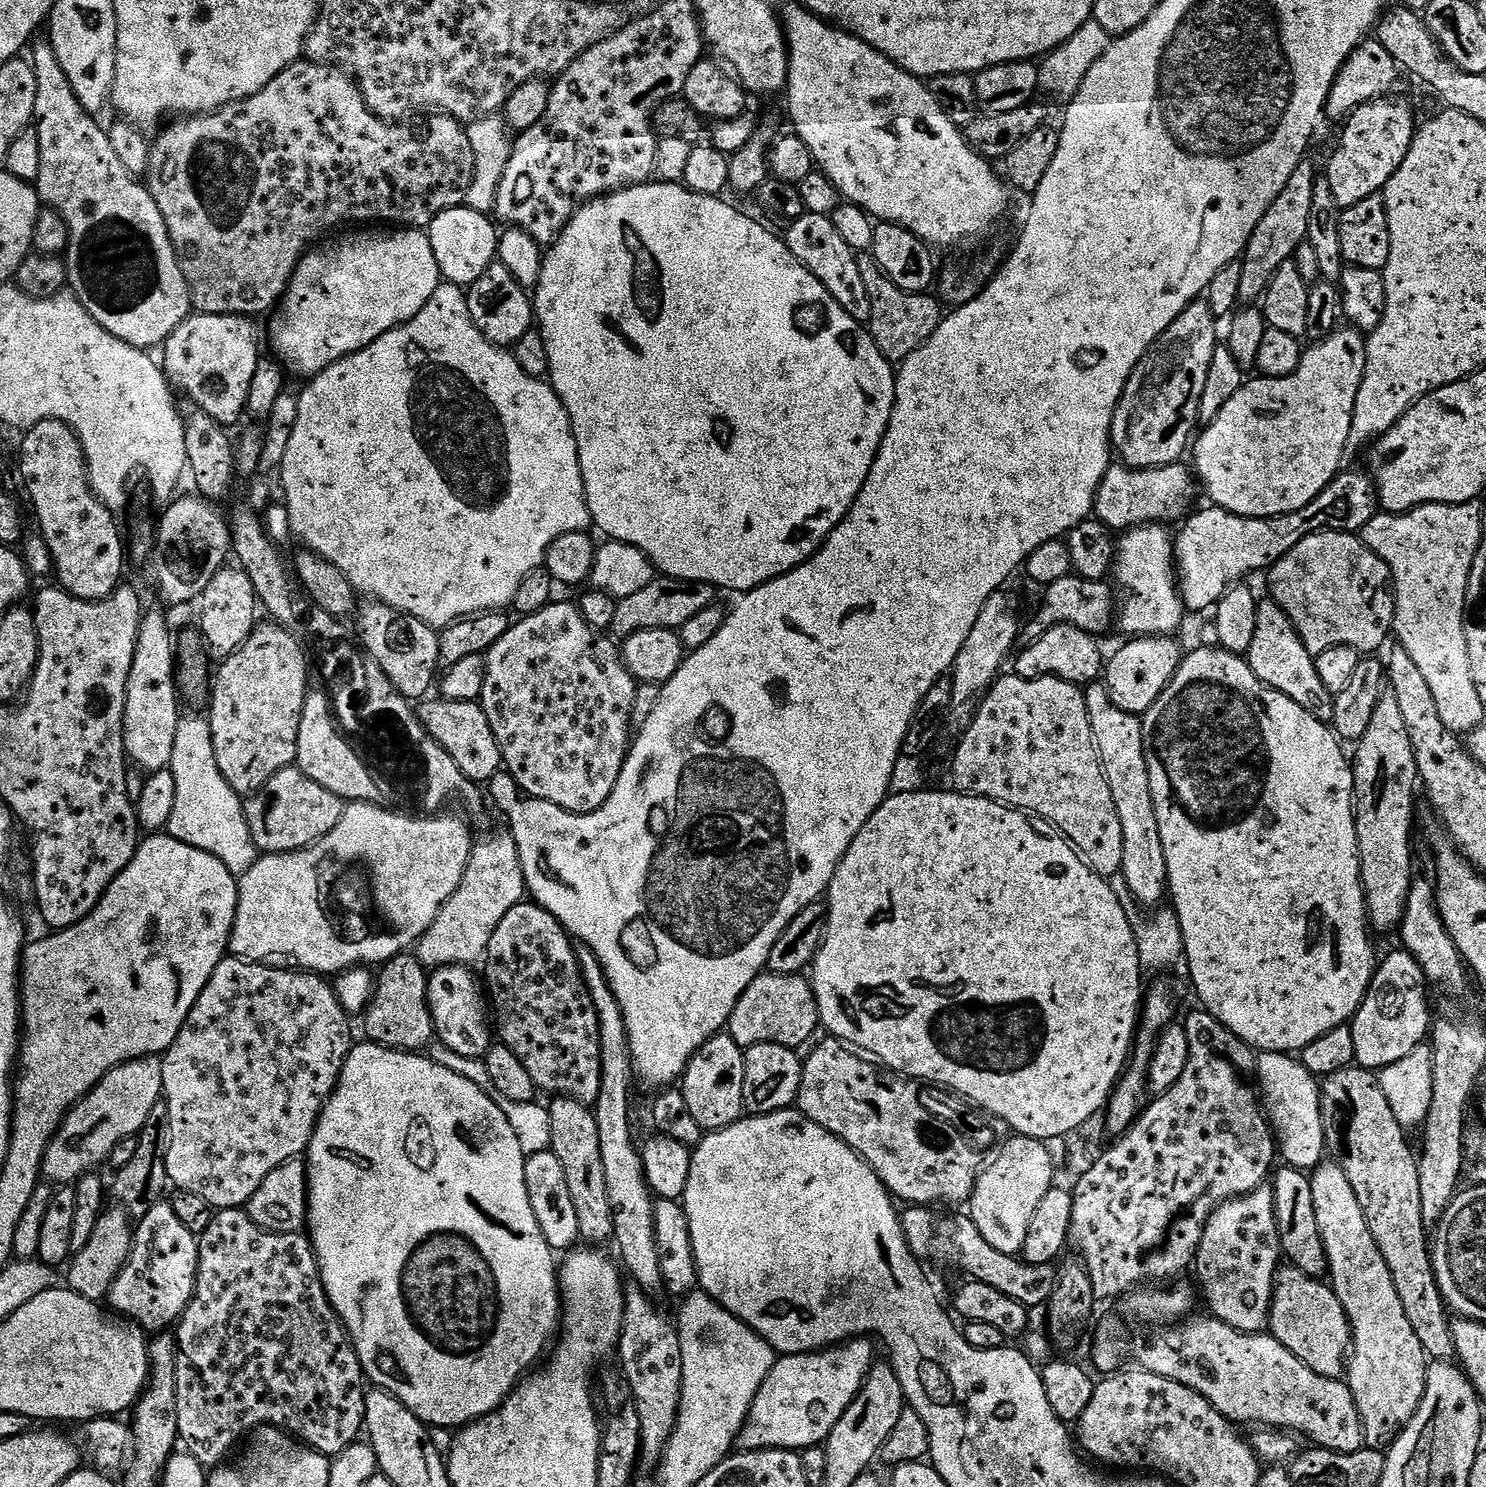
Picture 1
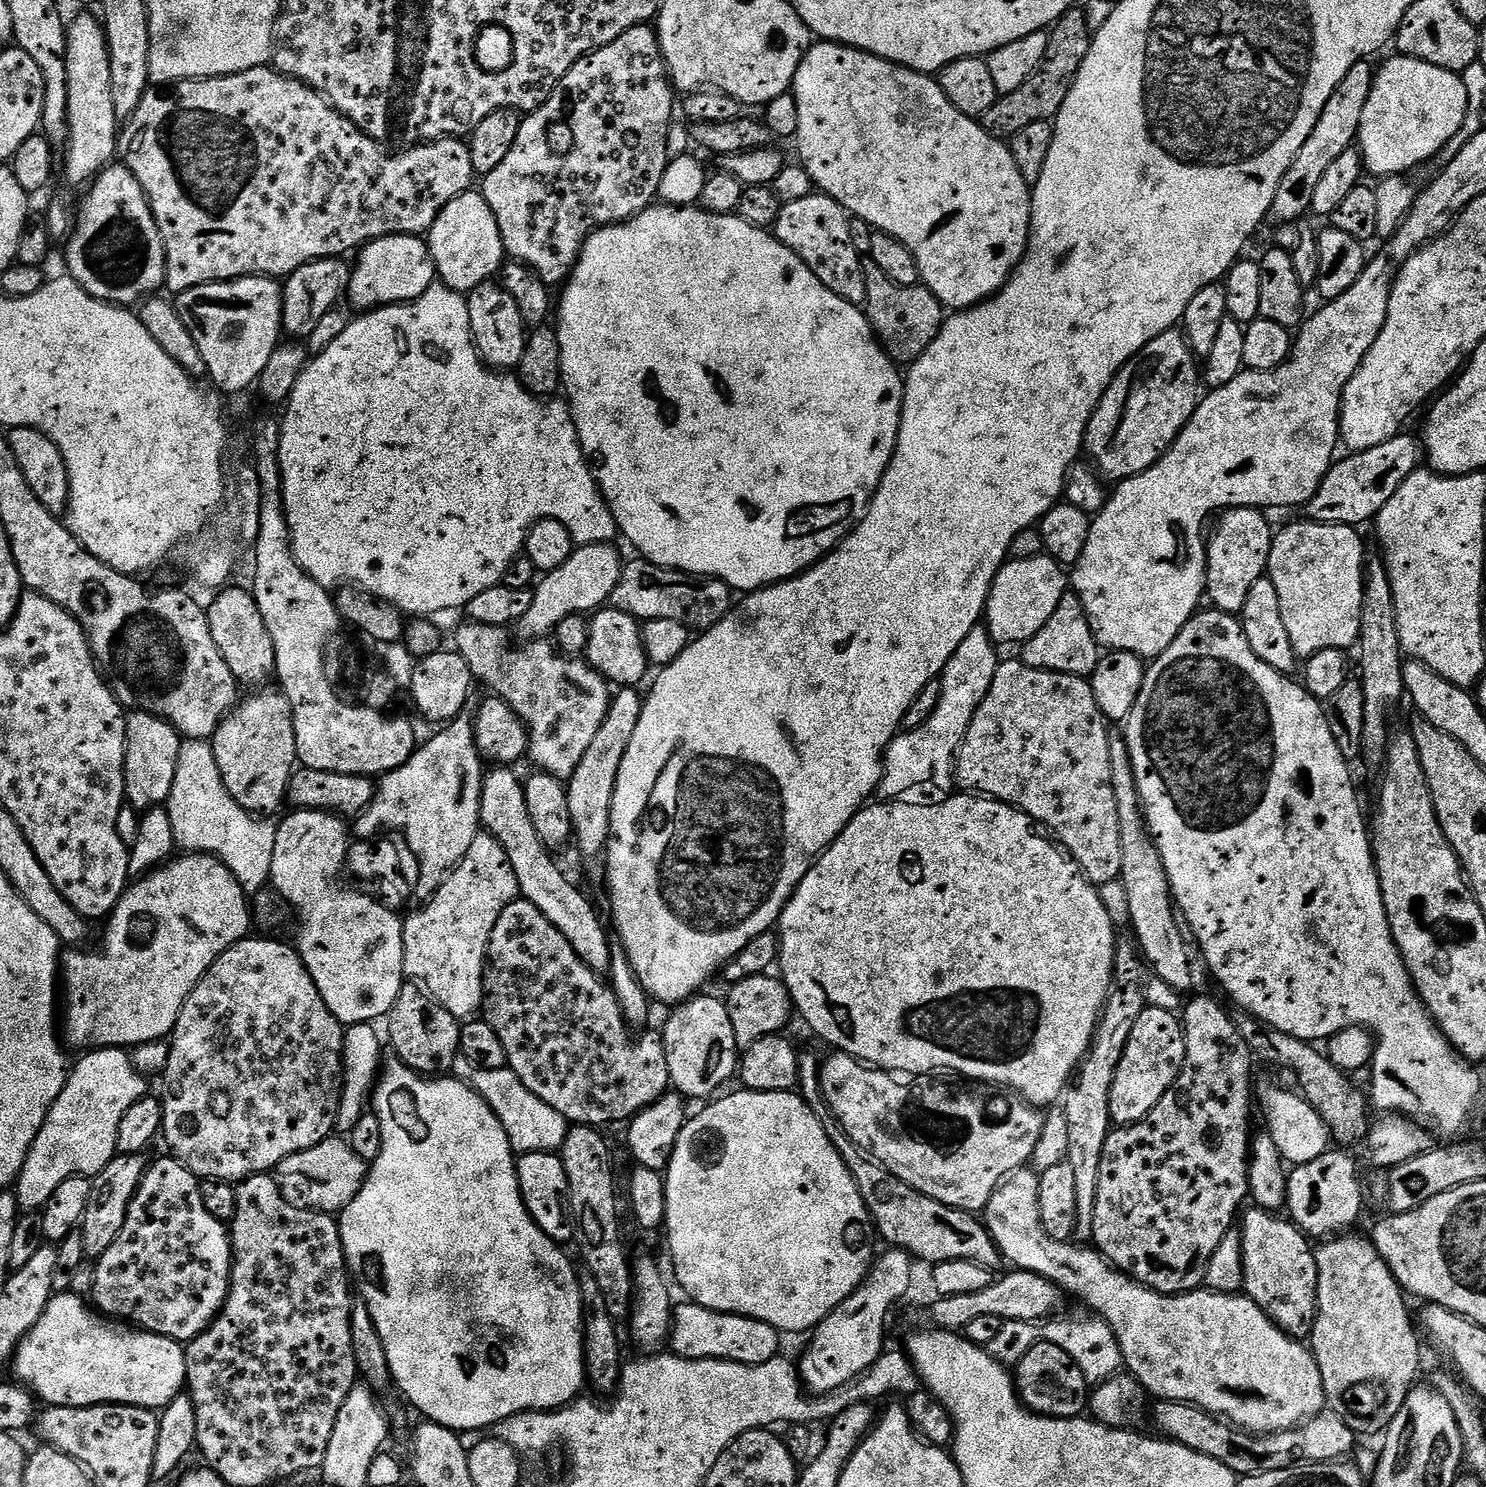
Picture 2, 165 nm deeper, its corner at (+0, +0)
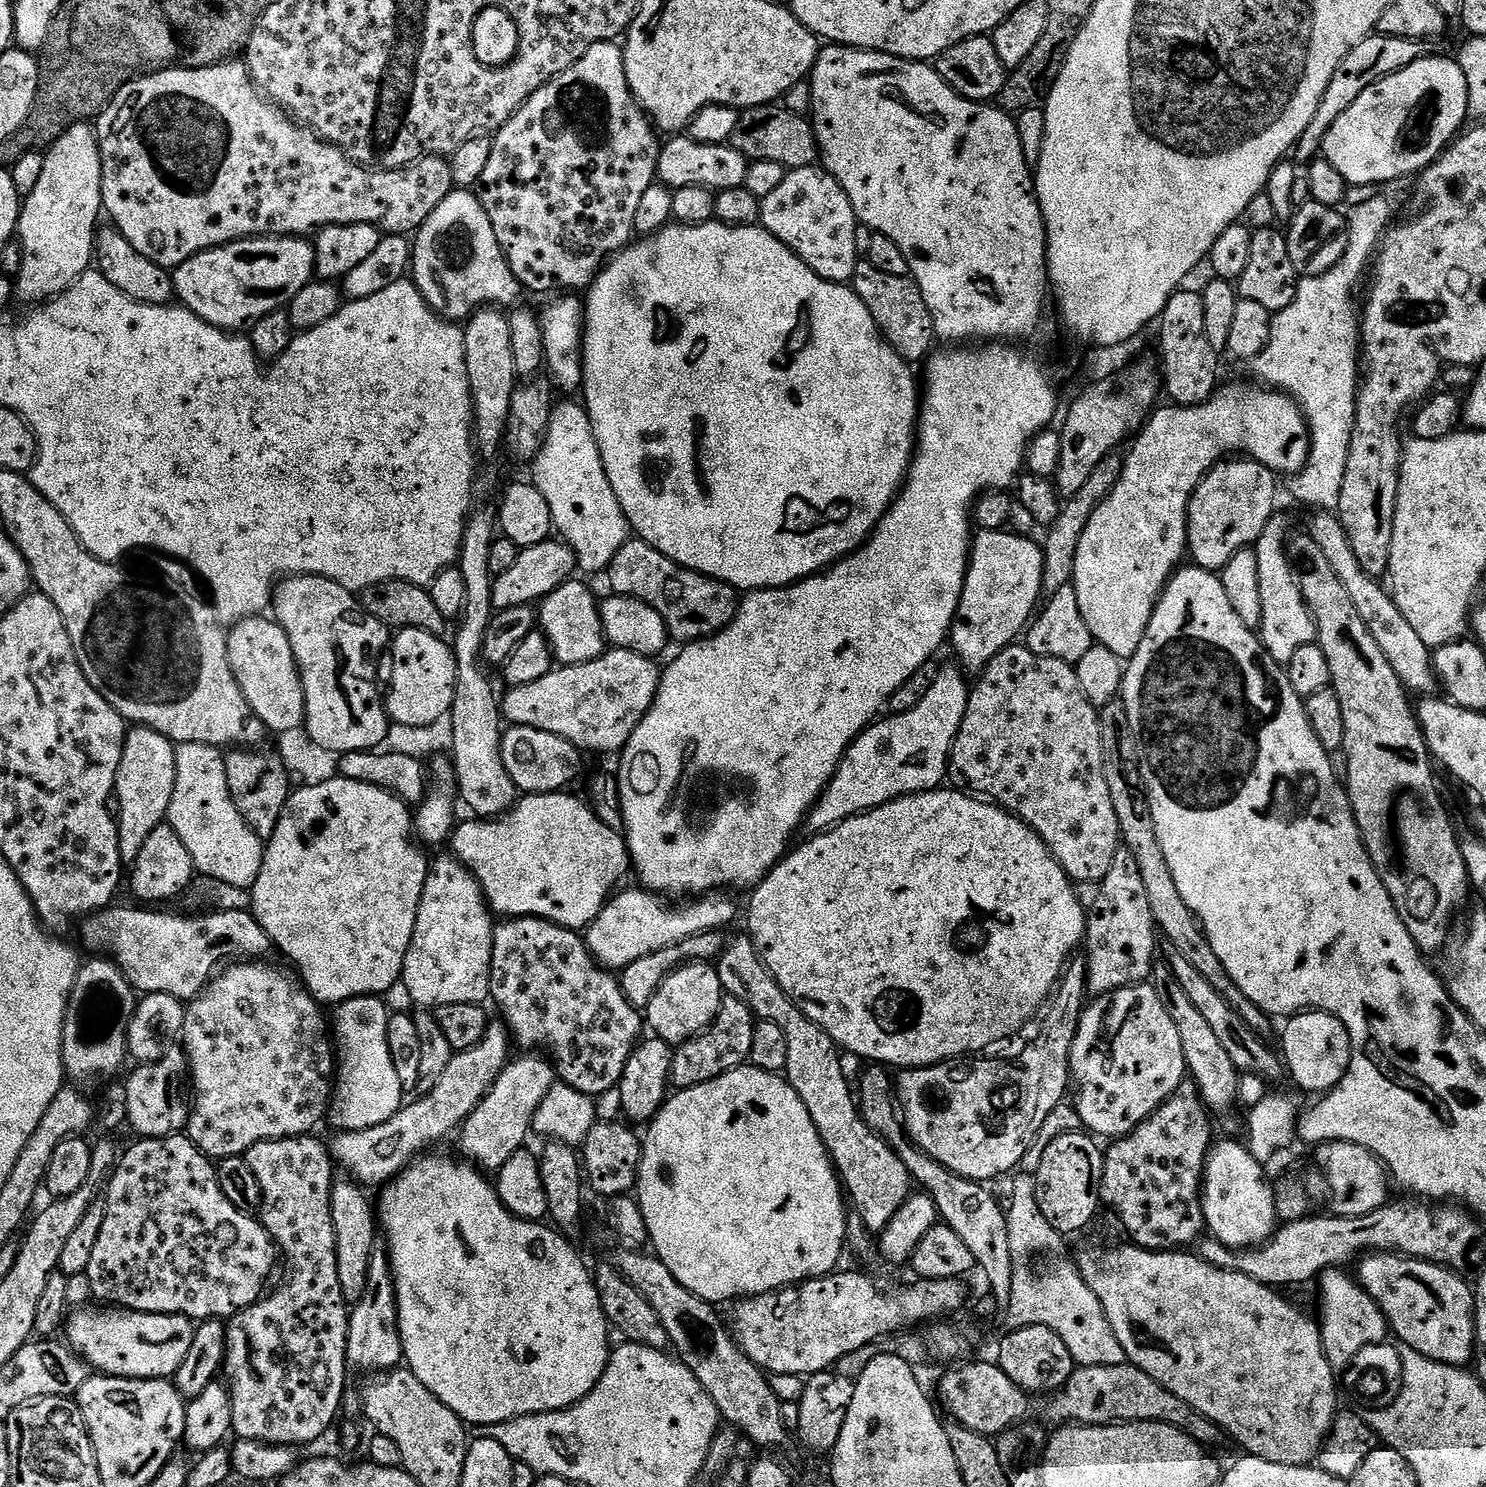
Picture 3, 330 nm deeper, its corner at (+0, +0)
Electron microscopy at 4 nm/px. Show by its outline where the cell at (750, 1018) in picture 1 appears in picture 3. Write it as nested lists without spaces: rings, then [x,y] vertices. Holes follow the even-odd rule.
[[[725,995],[712,1025],[673,1051],[671,1087],[679,1090],[710,1082],[710,1078],[718,1078],[731,1068],[747,1065],[752,1055],[756,1022],[757,1017],[752,1015],[752,1011],[741,1000]]]

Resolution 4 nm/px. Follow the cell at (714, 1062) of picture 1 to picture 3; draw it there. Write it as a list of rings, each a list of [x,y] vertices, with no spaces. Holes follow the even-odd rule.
[[[685,962],[665,976],[650,998],[646,1009],[647,1027],[653,1028],[656,1031],[653,1033],[666,1043],[682,1045],[712,1025],[725,995],[720,976],[711,963]]]

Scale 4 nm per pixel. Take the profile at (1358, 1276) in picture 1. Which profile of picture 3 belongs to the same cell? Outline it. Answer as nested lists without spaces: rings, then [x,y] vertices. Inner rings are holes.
[[[1328,1268],[1320,1273],[1318,1285],[1320,1284],[1320,1316],[1318,1315],[1318,1325],[1321,1332],[1321,1341],[1327,1352],[1328,1360],[1336,1370],[1347,1369],[1354,1357],[1363,1347],[1371,1344],[1382,1344],[1389,1339],[1390,1329],[1388,1320],[1384,1316],[1384,1311],[1379,1304],[1374,1302],[1374,1298],[1368,1291],[1360,1285],[1359,1279],[1355,1275],[1347,1276],[1340,1268]]]

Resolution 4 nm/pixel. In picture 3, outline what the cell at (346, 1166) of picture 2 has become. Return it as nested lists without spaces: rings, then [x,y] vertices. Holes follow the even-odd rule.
[[[489,1023],[486,1034],[472,1048],[457,1051],[446,1074],[434,1086],[434,1090],[423,1093],[411,1104],[405,1103],[399,1112],[393,1114],[384,1124],[367,1128],[361,1132],[340,1132],[337,1135],[334,1156],[353,1172],[361,1185],[384,1184],[400,1175],[431,1144],[444,1140],[455,1133],[467,1120],[468,1115],[488,1095],[488,1089],[496,1081],[504,1065],[509,1063],[508,1044],[510,1033],[503,1023]],[[421,1151],[421,1152],[420,1152]],[[420,1152],[420,1153],[419,1153]],[[356,1176],[357,1177],[356,1177]]]

